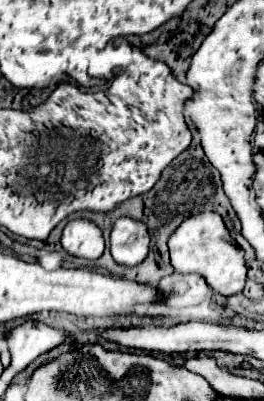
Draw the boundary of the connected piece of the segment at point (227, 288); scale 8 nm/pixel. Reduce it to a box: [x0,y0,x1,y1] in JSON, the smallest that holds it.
[168,211,246,295]

